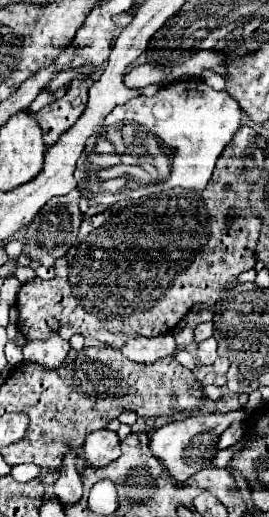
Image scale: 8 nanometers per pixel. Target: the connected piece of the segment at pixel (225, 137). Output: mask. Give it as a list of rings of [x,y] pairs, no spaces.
[[[191,77],[161,85],[153,97],[139,95],[125,105],[115,107],[107,115],[105,127],[111,127],[113,123],[137,123],[147,131],[153,131],[153,135],[157,135],[169,147],[169,151],[173,151],[173,167],[169,167],[169,179],[165,179],[165,183],[151,183],[153,195],[173,187],[205,187],[215,169],[215,161],[241,127],[241,117],[243,109],[239,101],[235,101],[227,91],[215,91],[203,79]]]

